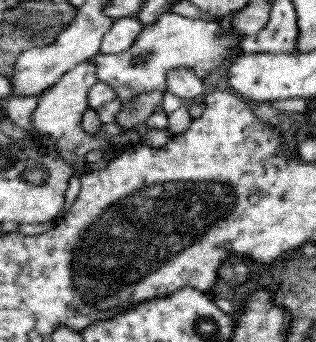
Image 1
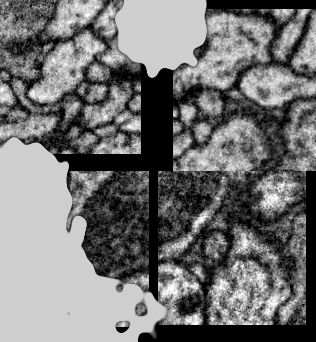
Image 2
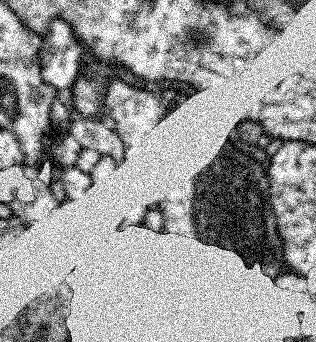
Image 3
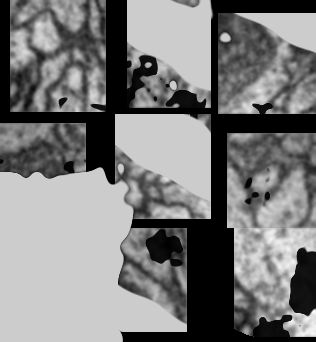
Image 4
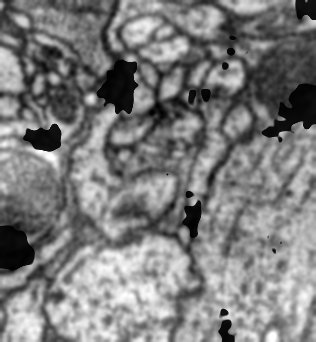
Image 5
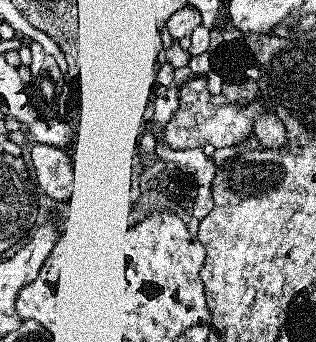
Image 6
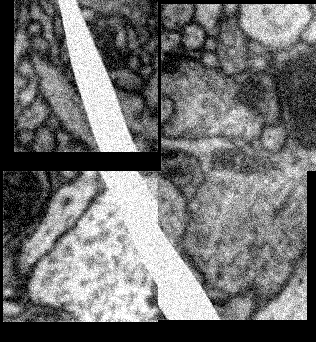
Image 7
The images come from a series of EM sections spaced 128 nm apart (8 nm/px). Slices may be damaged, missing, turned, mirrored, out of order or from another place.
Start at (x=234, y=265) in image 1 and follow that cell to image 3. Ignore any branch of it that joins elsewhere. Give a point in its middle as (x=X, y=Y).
(x=253, y=132)

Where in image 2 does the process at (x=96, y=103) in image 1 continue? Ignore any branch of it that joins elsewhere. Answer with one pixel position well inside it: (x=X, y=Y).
(x=97, y=73)

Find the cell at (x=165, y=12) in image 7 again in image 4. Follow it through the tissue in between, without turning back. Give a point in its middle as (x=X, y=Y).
(x=66, y=2)

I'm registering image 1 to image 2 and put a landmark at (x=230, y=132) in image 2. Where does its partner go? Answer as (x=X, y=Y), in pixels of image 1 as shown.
(x=216, y=124)

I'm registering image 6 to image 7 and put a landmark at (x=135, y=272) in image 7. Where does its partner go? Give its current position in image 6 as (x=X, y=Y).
(x=182, y=281)

